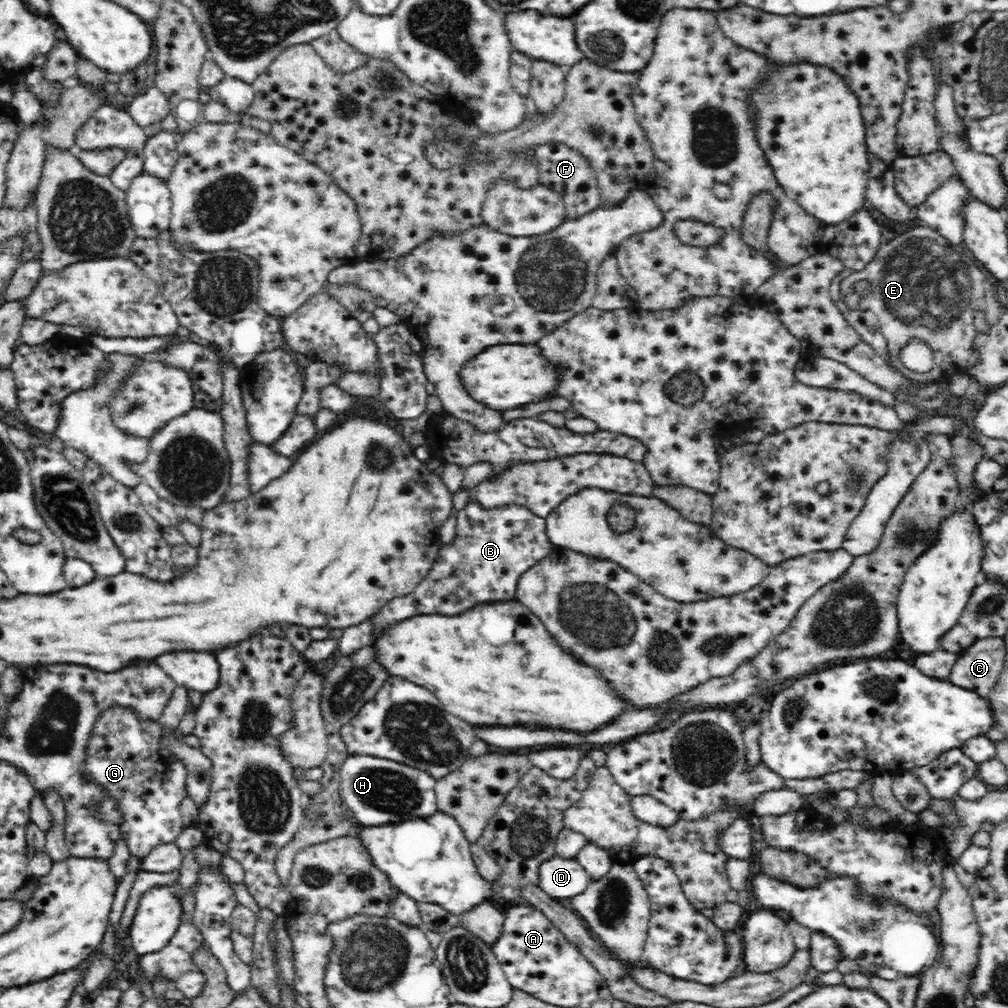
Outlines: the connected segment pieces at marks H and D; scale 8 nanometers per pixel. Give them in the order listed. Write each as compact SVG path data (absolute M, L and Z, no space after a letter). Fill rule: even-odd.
M354 753L346 757L343 762L340 778L340 795L344 806L354 819L362 825L404 823L418 818L432 816L437 811L437 796L435 793L435 779L430 773L410 768L410 765L366 755Z
M552 855L537 868L538 888L551 898L566 903L577 894L582 894L591 878L586 869L574 857Z

